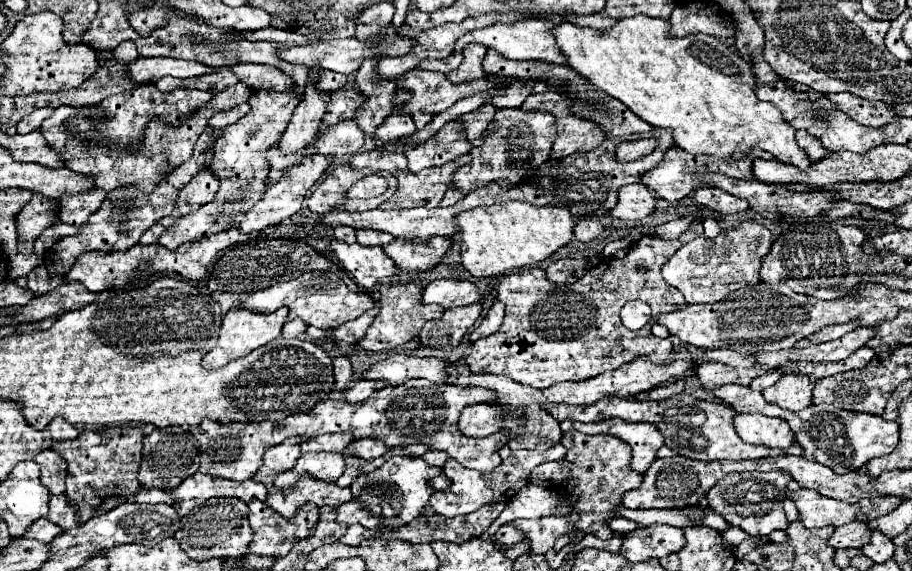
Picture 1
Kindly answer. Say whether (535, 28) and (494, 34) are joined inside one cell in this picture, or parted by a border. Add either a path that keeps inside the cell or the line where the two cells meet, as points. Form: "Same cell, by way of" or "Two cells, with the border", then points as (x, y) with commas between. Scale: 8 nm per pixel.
Same cell, by way of (514, 32)

